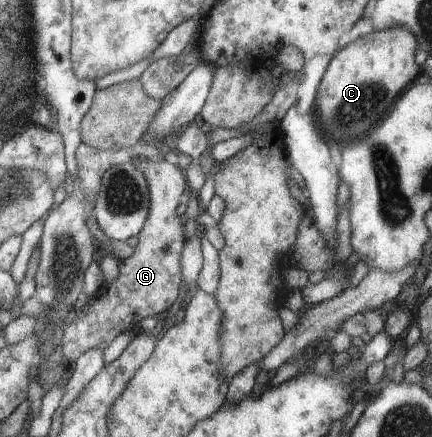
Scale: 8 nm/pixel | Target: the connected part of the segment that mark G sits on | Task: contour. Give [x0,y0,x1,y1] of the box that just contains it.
[61,159,187,362]

